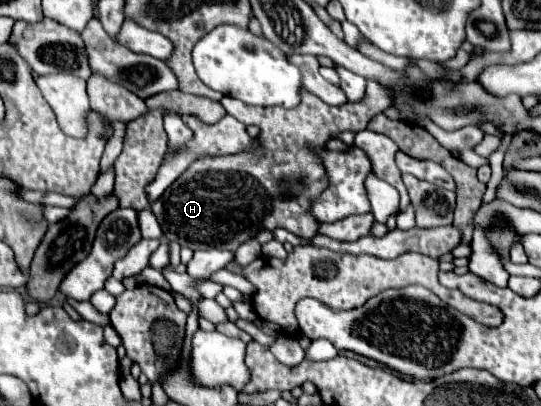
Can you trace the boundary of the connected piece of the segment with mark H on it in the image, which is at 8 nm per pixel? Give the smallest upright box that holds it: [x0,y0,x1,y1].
[152,79,400,251]

